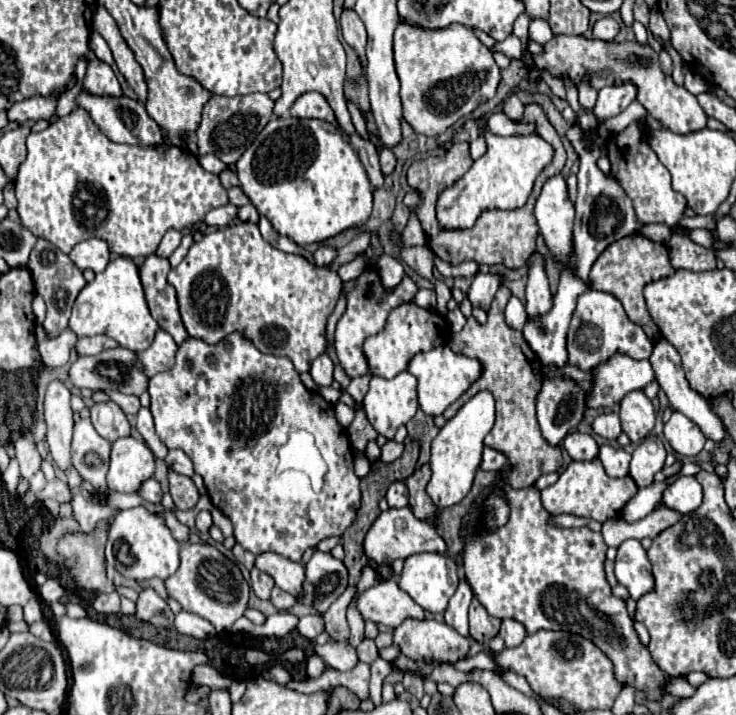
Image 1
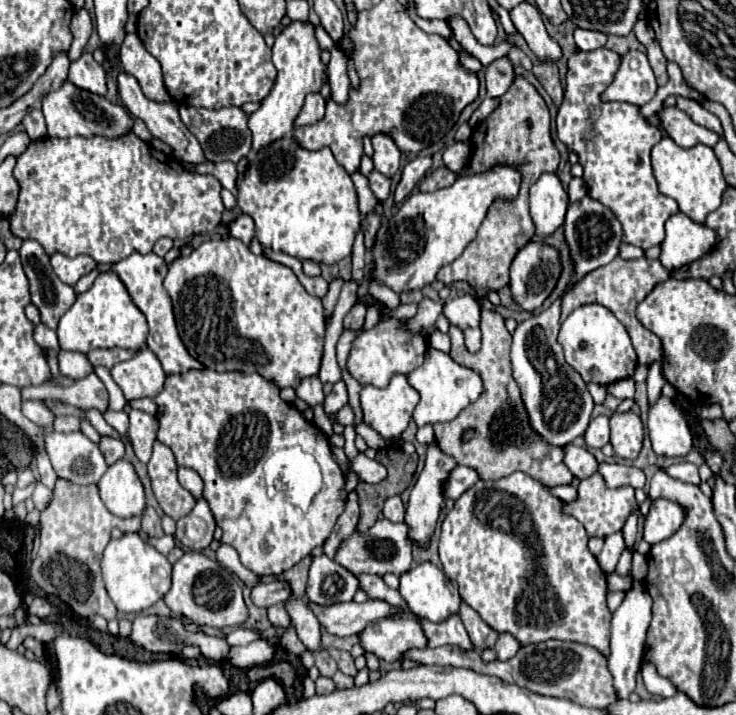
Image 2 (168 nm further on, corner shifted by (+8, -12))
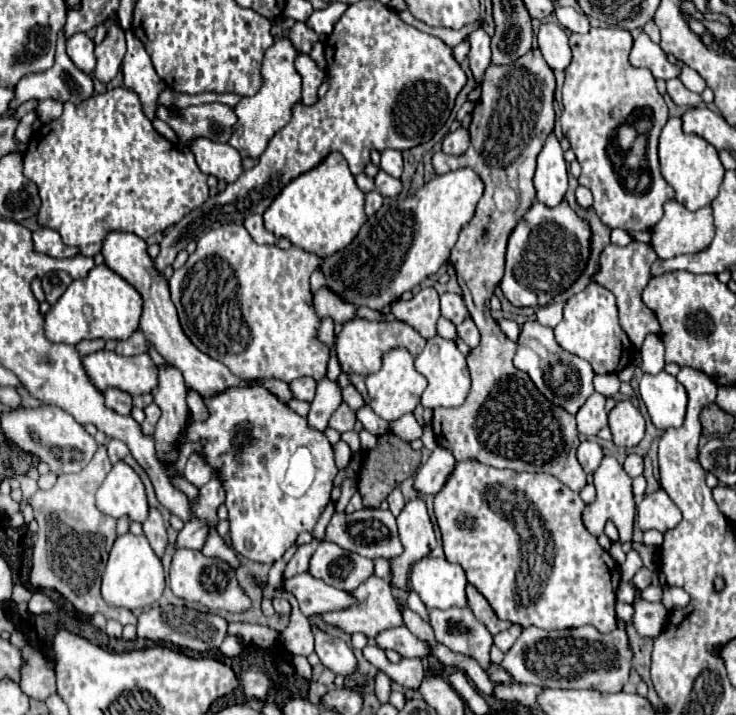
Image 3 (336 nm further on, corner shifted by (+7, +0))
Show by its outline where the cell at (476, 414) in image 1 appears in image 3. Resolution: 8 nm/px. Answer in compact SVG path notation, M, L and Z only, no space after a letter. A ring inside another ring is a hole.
M419 496L405 504L401 514L397 516L397 526L405 550L399 558L391 560L391 582L403 588L407 584L409 566L427 556L437 546L437 540L427 512L427 504Z

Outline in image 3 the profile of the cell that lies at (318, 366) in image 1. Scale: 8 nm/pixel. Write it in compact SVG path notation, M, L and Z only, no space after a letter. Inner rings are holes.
M303 376L303 378L293 380L289 386L291 386L293 396L295 396L297 400L307 400L307 402L311 402L313 396L315 396L315 384L317 384L317 382L315 382L313 378Z

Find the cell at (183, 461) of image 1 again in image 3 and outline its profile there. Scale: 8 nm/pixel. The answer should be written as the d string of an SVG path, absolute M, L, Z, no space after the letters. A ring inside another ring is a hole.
M199 454L189 456L189 460L187 460L187 464L185 464L185 470L183 470L183 476L185 476L191 484L195 484L197 488L201 488L203 484L207 484L207 482L213 478L213 474L215 474L215 470L213 470L209 464L205 464Z

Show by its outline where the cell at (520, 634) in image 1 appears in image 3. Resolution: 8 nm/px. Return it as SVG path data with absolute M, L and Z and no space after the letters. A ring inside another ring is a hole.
M513 624L511 628L499 632L499 634L493 638L493 642L495 642L495 646L497 646L501 652L507 652L507 650L515 644L515 640L519 638L519 634L521 634L521 626L515 626L515 624Z

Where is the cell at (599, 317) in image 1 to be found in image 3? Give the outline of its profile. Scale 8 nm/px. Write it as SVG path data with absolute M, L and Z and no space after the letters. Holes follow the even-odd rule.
M595 282L567 300L563 320L555 326L555 340L567 352L587 360L595 374L621 372L633 360L633 344L619 326L615 296Z

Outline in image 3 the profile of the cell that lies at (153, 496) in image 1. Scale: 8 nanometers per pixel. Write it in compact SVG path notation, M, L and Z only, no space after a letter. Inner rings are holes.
M149 508L149 516L143 522L143 532L151 544L151 548L155 550L155 554L161 558L167 546L167 532L165 532L165 522L163 516L157 508Z

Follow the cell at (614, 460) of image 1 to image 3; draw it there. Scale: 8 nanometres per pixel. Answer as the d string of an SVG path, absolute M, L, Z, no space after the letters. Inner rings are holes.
M629 454L629 456L625 458L625 462L623 462L623 468L625 468L625 472L627 472L631 478L641 476L641 474L643 474L643 458L641 458L639 454Z

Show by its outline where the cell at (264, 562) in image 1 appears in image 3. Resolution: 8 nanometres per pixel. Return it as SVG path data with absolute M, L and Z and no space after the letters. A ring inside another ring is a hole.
M311 626L311 630L315 636L315 652L321 658L323 666L327 666L335 674L343 674L343 676L349 676L357 670L357 660L355 660L351 648L341 638L329 636L317 626Z

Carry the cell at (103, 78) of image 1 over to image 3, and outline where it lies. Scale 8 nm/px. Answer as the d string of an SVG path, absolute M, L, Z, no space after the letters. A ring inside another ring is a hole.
M75 34L67 42L67 54L73 64L85 74L93 74L95 56L93 56L93 40L87 34Z

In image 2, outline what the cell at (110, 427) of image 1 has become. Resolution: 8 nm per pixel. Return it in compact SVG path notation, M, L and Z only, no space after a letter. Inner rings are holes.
M102 438L100 440L100 452L106 458L106 464L112 466L114 462L118 462L120 458L124 458L124 444L120 440L112 440L112 438Z

